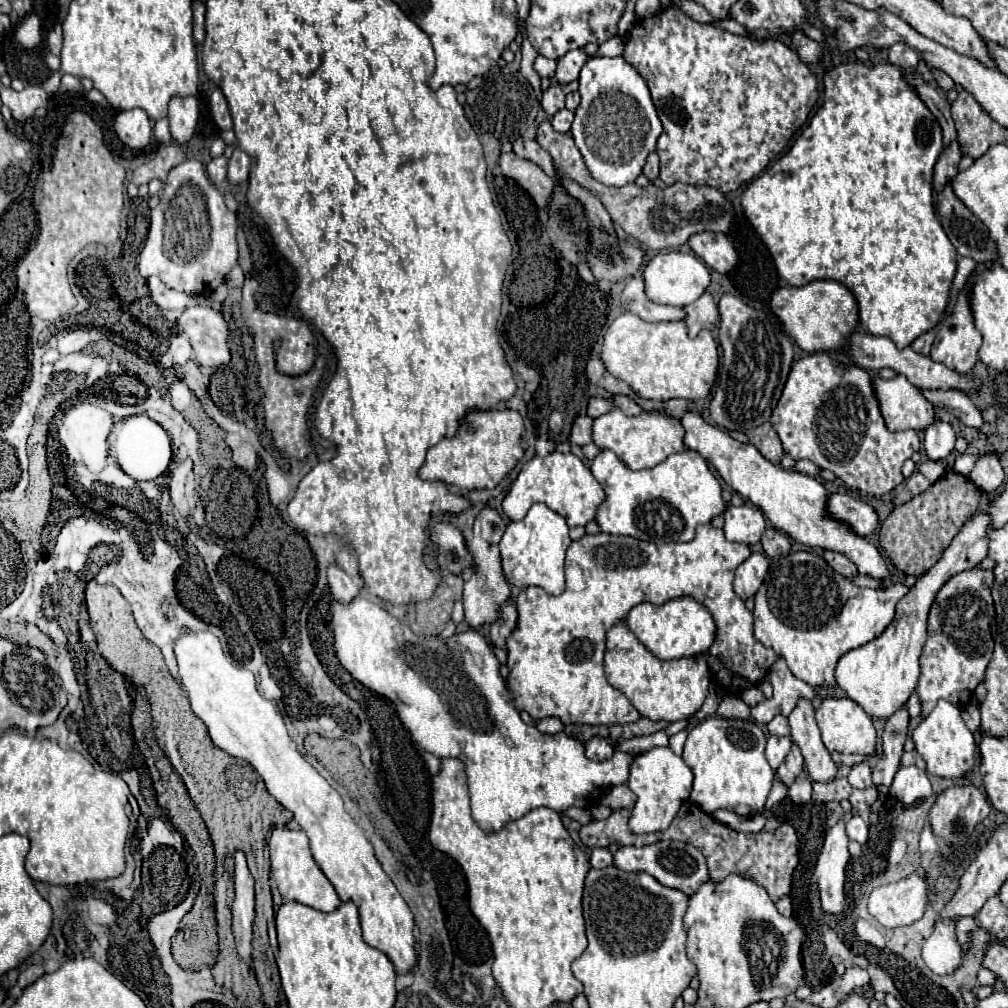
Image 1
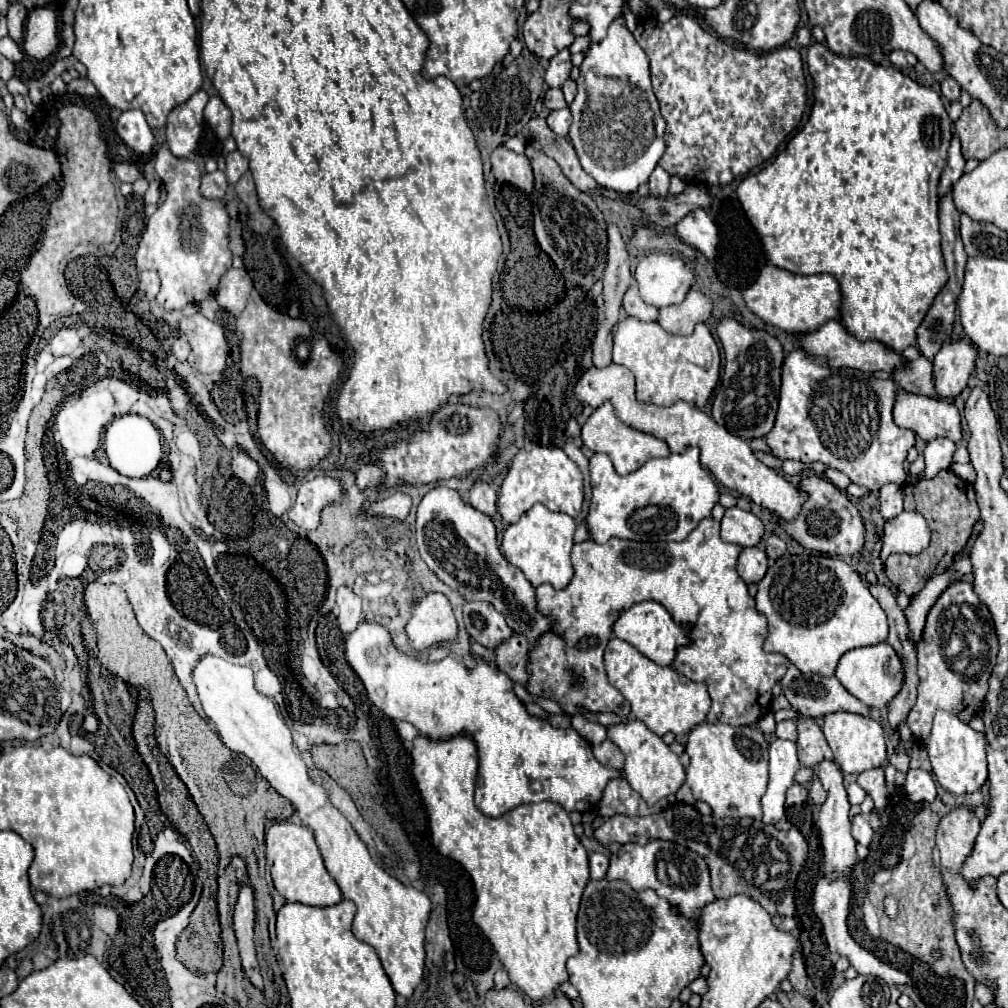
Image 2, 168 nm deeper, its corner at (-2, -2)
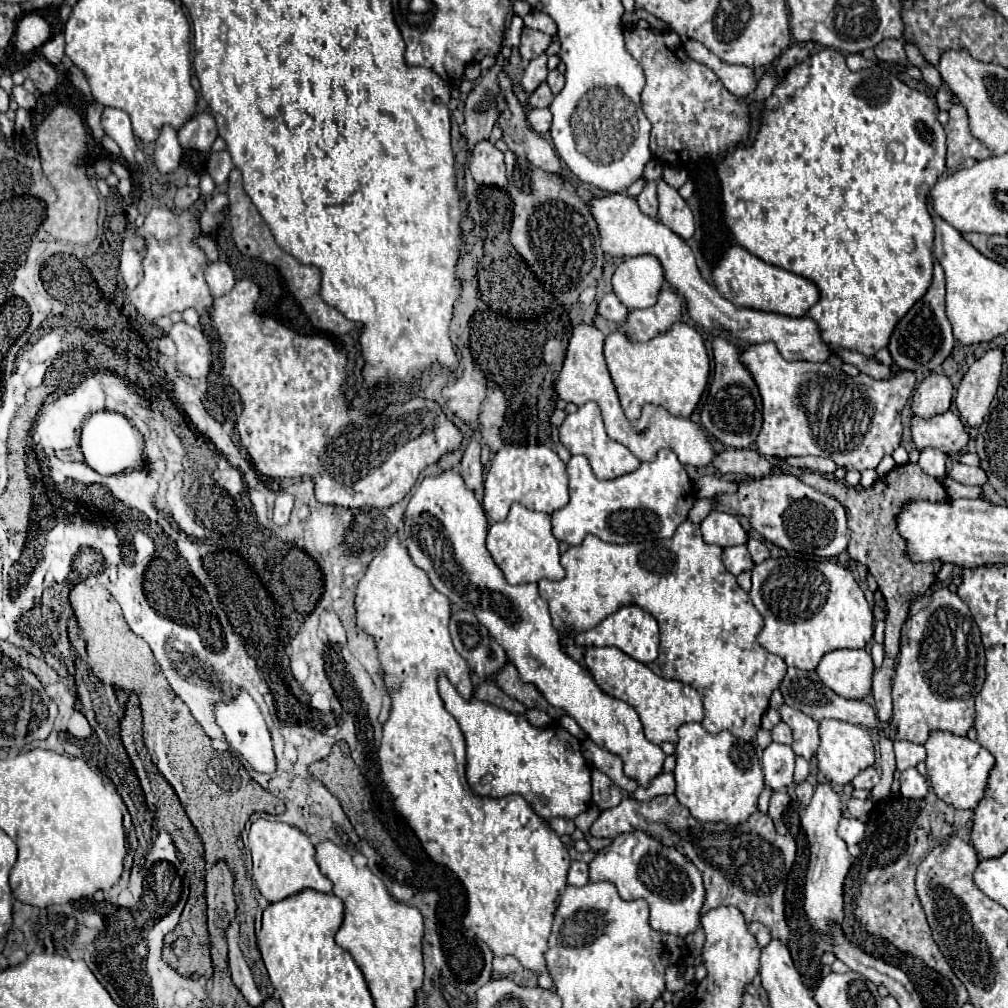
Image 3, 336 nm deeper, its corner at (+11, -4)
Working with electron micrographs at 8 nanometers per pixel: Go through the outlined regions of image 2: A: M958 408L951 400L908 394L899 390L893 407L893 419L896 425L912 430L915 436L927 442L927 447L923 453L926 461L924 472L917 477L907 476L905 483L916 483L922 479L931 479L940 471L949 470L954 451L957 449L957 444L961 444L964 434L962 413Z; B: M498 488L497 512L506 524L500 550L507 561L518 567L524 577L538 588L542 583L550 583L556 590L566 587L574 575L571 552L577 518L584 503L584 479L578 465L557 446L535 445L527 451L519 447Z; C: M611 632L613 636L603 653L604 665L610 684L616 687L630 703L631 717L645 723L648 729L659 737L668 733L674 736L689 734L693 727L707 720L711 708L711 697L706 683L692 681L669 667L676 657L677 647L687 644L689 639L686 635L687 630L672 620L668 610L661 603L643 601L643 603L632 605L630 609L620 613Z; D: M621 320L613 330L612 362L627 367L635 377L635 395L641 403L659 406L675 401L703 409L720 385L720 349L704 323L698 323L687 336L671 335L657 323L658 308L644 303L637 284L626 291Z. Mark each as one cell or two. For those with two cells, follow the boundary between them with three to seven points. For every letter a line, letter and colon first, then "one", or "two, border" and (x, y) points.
A: two, border (927, 442), (941, 436), (949, 438), (956, 444)
B: two, border (575, 519), (565, 512), (551, 510), (541, 502), (536, 502), (515, 522), (506, 525)
C: two, border (613, 636), (615, 635), (629, 642), (656, 663), (668, 666)
D: two, border (624, 315), (635, 316), (646, 321), (654, 320), (656, 322)

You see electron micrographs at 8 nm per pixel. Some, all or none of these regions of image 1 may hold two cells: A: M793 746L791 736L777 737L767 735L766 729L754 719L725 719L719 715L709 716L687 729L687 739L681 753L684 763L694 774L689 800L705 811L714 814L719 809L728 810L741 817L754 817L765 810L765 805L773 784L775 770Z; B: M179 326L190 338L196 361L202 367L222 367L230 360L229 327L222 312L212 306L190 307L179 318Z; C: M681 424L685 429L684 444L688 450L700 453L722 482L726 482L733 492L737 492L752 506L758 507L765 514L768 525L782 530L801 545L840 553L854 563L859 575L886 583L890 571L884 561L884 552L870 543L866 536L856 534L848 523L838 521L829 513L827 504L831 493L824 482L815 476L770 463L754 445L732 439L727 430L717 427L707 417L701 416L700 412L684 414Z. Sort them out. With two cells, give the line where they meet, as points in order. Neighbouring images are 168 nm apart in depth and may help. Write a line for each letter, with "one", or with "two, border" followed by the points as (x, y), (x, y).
A: two, border (768, 735), (766, 737), (764, 755), (767, 763), (774, 770)
B: one
C: one

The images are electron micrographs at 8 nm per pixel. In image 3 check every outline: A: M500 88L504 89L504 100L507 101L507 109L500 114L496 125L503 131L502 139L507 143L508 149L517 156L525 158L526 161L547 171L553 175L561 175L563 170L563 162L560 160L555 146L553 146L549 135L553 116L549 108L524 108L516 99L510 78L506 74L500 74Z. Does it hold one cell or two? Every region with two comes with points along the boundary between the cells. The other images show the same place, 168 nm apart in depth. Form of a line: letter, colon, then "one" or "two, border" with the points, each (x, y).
A: two, border (527, 110), (526, 119), (530, 126), (539, 133), (546, 135)

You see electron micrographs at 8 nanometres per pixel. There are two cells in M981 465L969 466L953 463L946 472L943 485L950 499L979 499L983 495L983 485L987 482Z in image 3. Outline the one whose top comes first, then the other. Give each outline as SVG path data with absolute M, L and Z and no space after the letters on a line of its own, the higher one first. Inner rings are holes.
M959 462L951 465L951 468L946 472L946 477L967 486L983 486L988 481L981 465L969 466Z
M946 477L942 482L950 499L979 499L983 495L983 487L980 485L961 485L950 477Z

